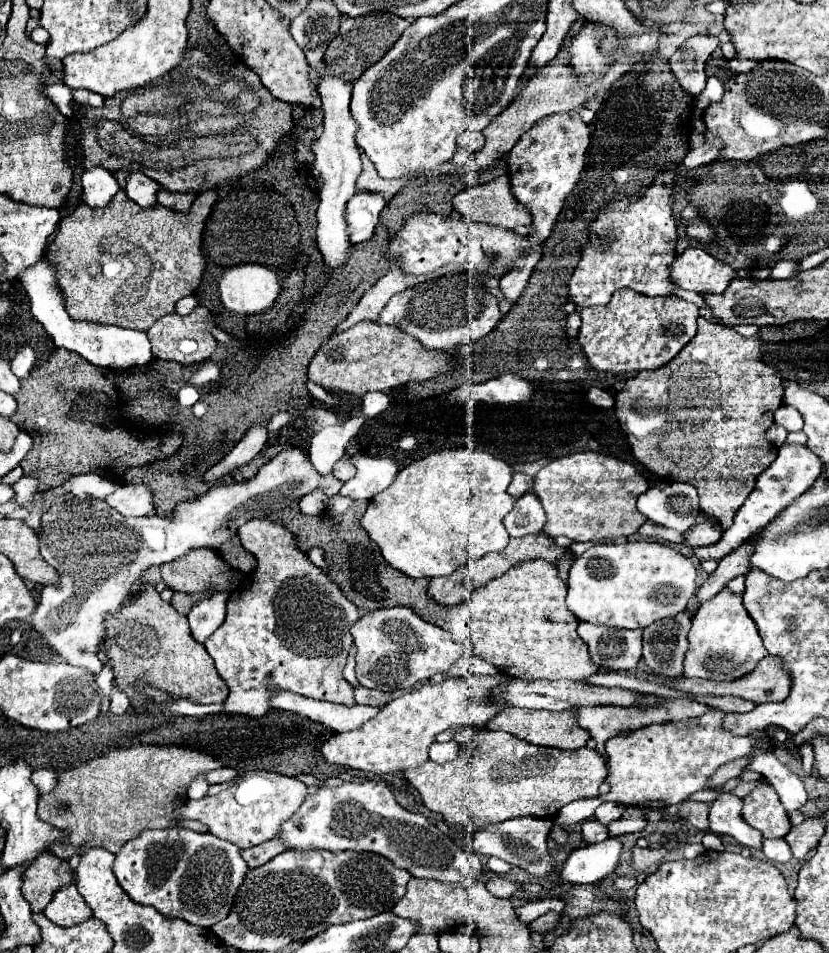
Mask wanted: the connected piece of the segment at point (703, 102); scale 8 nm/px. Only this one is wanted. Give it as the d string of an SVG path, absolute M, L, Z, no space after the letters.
M710 76L710 78L708 78L708 86L706 86L706 90L696 98L696 106L704 110L704 108L708 108L712 102L720 100L722 94L724 94L724 86L722 86L720 78Z

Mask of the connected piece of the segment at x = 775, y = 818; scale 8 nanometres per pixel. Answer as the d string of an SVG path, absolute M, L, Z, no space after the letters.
M760 784L758 788L754 788L746 800L744 800L744 808L742 808L742 816L744 820L762 832L764 838L784 838L790 832L790 818L786 814L786 810L782 808L782 802L778 798L778 794L774 792L774 788L770 784Z

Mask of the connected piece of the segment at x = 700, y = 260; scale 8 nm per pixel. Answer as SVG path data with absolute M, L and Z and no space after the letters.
M686 248L670 264L670 278L684 290L698 294L720 294L736 272L700 248Z

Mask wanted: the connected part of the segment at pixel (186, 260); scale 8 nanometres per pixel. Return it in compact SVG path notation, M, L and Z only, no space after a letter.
M216 188L206 190L196 196L190 212L182 214L160 204L142 208L132 202L124 190L118 190L106 208L80 204L74 214L62 218L52 244L46 248L46 256L58 264L58 282L62 284L62 292L66 296L68 314L76 320L118 324L146 332L162 314L174 312L174 304L180 298L194 294L200 284L206 264L200 248L202 230L216 198Z

